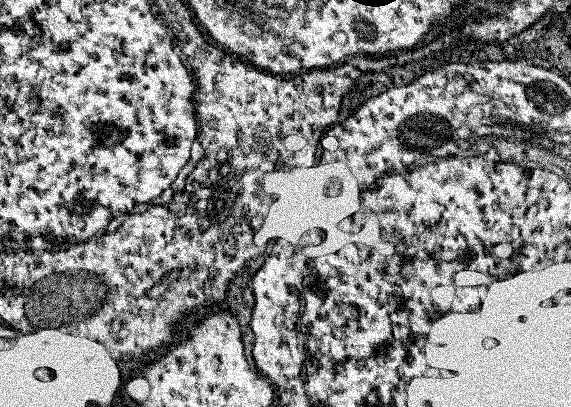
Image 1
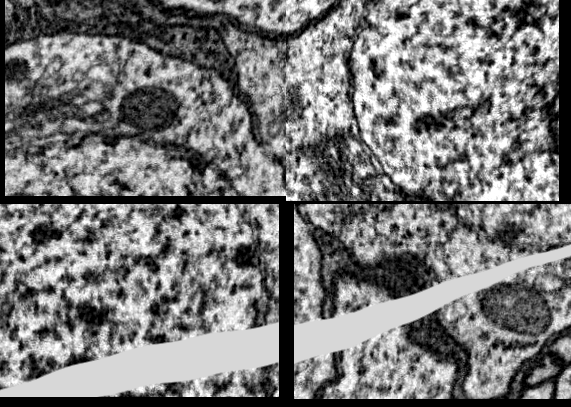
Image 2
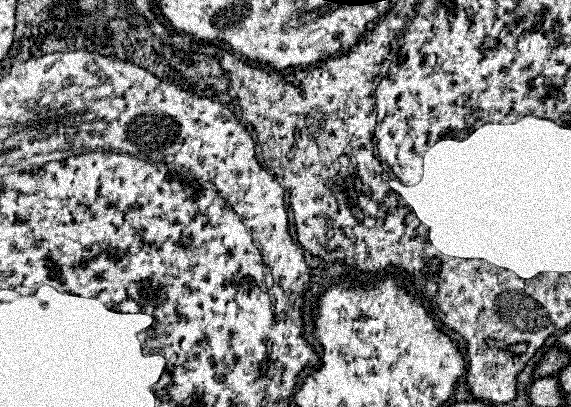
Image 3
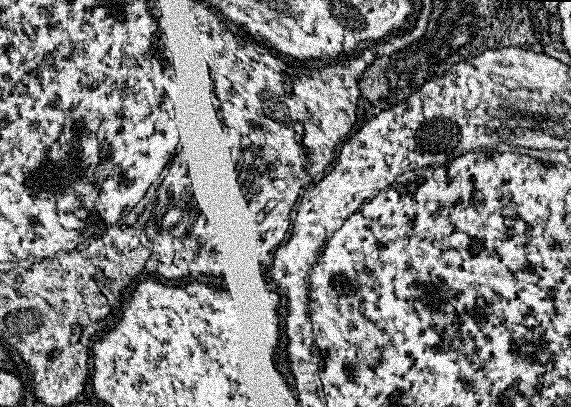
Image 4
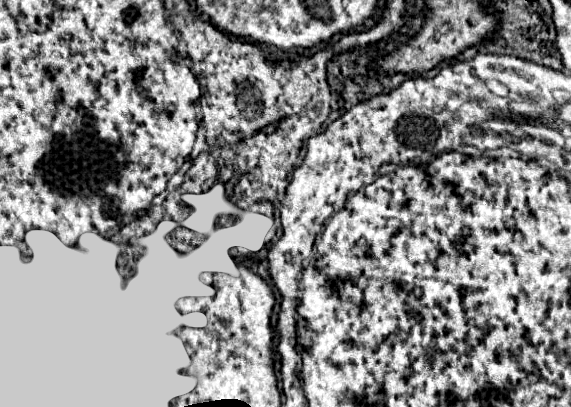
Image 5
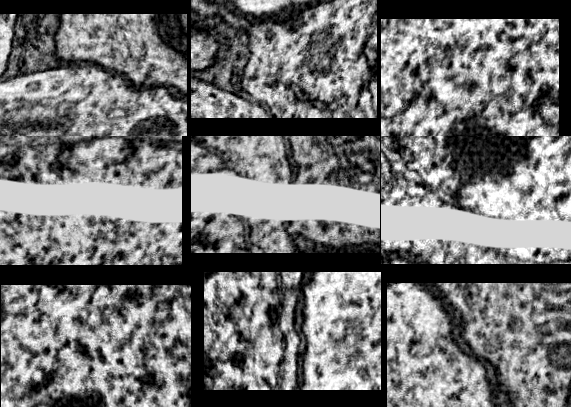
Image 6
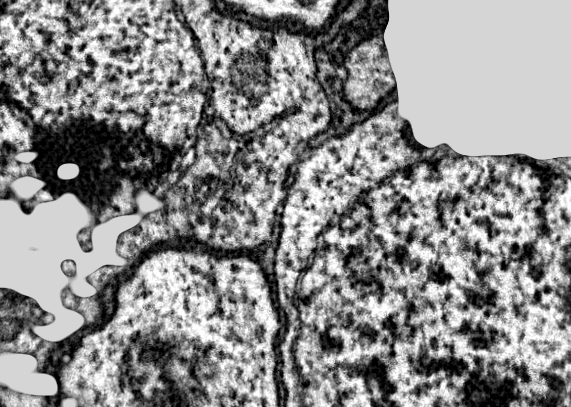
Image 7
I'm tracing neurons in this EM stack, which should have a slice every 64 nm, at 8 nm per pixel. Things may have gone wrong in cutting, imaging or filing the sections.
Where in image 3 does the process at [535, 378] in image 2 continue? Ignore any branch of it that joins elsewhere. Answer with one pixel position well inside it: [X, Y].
[555, 359]

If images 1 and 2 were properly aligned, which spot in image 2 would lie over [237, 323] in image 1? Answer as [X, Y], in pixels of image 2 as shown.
[339, 297]

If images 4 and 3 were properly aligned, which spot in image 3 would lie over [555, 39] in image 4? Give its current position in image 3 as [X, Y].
[21, 45]

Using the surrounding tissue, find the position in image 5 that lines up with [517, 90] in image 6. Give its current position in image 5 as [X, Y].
[42, 94]

